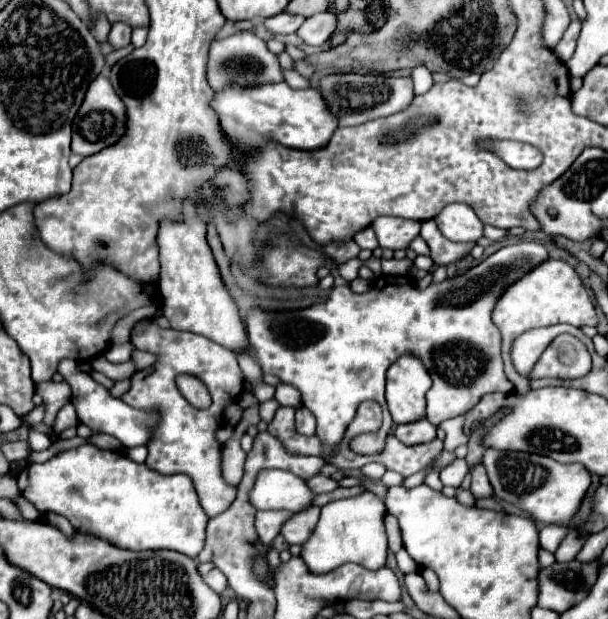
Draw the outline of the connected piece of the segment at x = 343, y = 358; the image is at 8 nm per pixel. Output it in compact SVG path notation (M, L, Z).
M521 241L499 249L491 257L483 259L479 265L465 273L449 277L441 283L431 283L425 289L417 289L407 277L387 277L381 275L371 283L367 293L353 293L349 285L333 287L325 303L313 305L301 311L287 313L263 313L251 311L249 325L249 345L255 353L257 363L263 373L275 375L281 383L293 385L301 393L303 407L307 407L317 419L317 437L325 447L335 447L353 421L357 405L361 401L373 399L383 407L383 423L377 433L363 433L351 441L353 453L381 453L385 447L385 437L391 429L391 415L385 403L385 373L403 355L413 355L429 369L433 377L433 387L427 393L427 419L439 425L445 419L465 415L479 403L479 395L487 393L511 393L513 383L505 377L501 361L501 333L491 321L491 311L497 305L501 293L519 281L529 269L535 269L549 259L547 247L537 241Z

